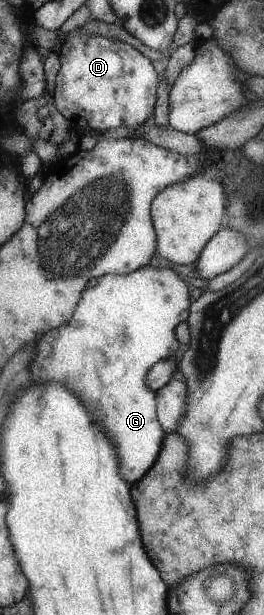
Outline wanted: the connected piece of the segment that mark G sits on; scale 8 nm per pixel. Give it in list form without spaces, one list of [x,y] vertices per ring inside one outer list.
[[[140,267],[139,270],[132,271],[128,275],[103,275],[97,278],[96,285],[89,287],[82,291],[82,297],[78,301],[78,305],[75,307],[74,314],[70,318],[68,323],[58,327],[58,329],[47,331],[42,337],[38,338],[36,349],[34,349],[34,363],[30,363],[30,375],[34,381],[56,381],[58,385],[62,383],[68,391],[72,392],[72,395],[76,393],[76,397],[84,399],[84,405],[96,413],[96,421],[106,429],[107,435],[110,436],[110,440],[115,444],[116,451],[119,454],[119,471],[120,475],[123,476],[129,484],[136,483],[138,479],[142,478],[151,466],[154,465],[155,459],[159,455],[159,451],[162,449],[163,439],[166,437],[164,430],[160,427],[158,416],[156,415],[157,410],[157,396],[154,391],[151,391],[147,387],[147,374],[149,373],[152,366],[156,362],[162,359],[167,359],[174,355],[174,351],[178,349],[178,343],[174,339],[174,327],[178,326],[180,322],[187,321],[186,309],[188,305],[191,305],[188,301],[188,287],[186,283],[180,279],[180,275],[176,271],[172,271],[170,268],[159,268],[152,269],[152,267]]]

